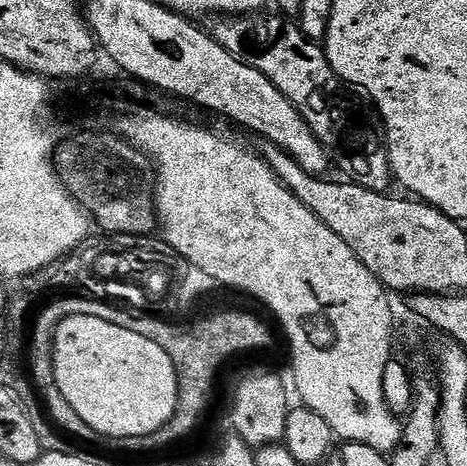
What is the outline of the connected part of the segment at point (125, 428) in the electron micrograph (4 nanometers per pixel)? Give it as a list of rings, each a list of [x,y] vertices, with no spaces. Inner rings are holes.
[[[74,314],[65,318],[54,330],[52,339],[54,355],[54,375],[60,392],[64,392],[64,400],[76,408],[76,416],[94,430],[95,435],[103,434],[106,438],[143,438],[163,430],[178,411],[178,377],[176,368],[160,348],[160,344],[152,344],[148,336],[140,336],[140,332],[128,332],[128,328],[120,328],[120,324],[108,324],[108,320],[100,320],[96,316],[80,316]]]

